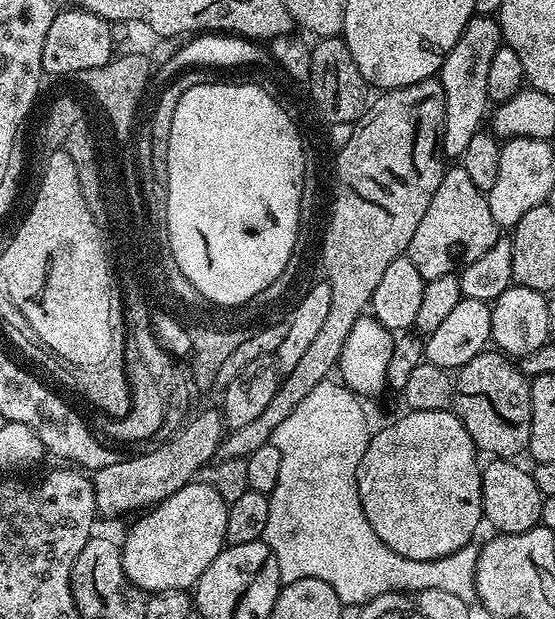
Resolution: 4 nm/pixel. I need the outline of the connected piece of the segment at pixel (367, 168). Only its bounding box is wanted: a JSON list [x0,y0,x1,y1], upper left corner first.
[216,76,446,458]

